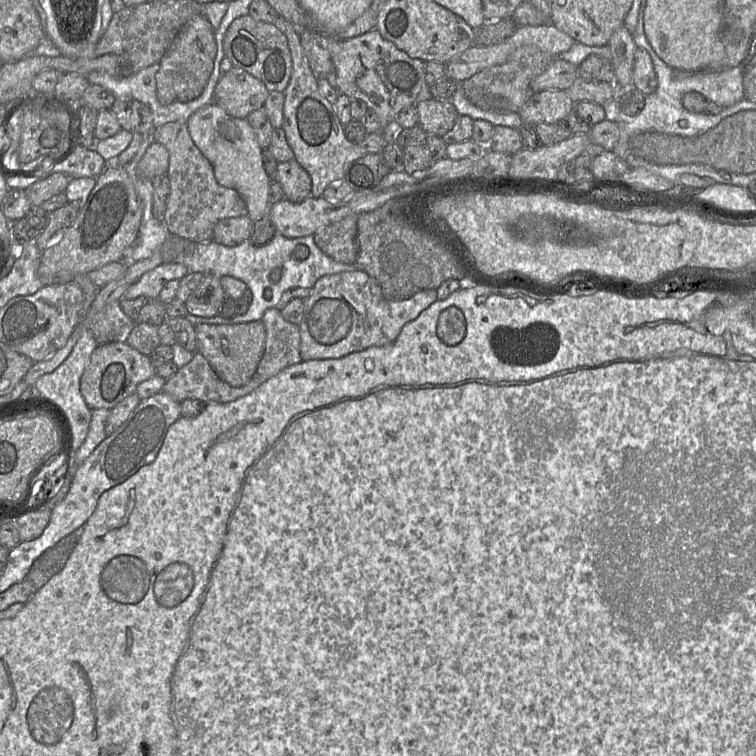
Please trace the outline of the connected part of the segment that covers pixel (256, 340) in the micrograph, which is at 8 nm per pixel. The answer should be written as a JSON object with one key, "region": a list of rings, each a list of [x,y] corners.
{"region":[[[262,320],[238,324],[197,324],[197,351],[210,363],[218,377],[233,387],[247,384],[265,352],[266,328]]]}

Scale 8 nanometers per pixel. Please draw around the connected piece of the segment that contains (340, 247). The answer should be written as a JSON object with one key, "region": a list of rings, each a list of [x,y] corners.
{"region":[[[357,214],[331,223],[314,234],[316,245],[332,259],[354,265],[358,256]]]}

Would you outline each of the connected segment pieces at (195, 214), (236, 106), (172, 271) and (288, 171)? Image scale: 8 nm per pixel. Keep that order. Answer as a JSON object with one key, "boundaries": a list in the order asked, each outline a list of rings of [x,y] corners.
{"boundaries":[[[[169,122],[152,132],[154,141],[161,143],[169,152],[168,177],[170,193],[163,218],[170,234],[194,242],[213,239],[215,225],[226,218],[245,216],[247,206],[241,195],[232,188],[220,185],[208,159],[192,140],[187,123]]],[[[233,66],[220,77],[214,89],[214,102],[230,116],[247,119],[251,112],[264,107],[269,93],[261,80]]],[[[163,263],[146,272],[124,293],[123,298],[133,300],[138,297],[158,299],[159,294],[167,282],[181,280],[188,274],[188,269],[181,263]]],[[[297,160],[278,162],[277,171],[278,182],[283,188],[285,199],[298,203],[311,195],[311,177]]]]}

